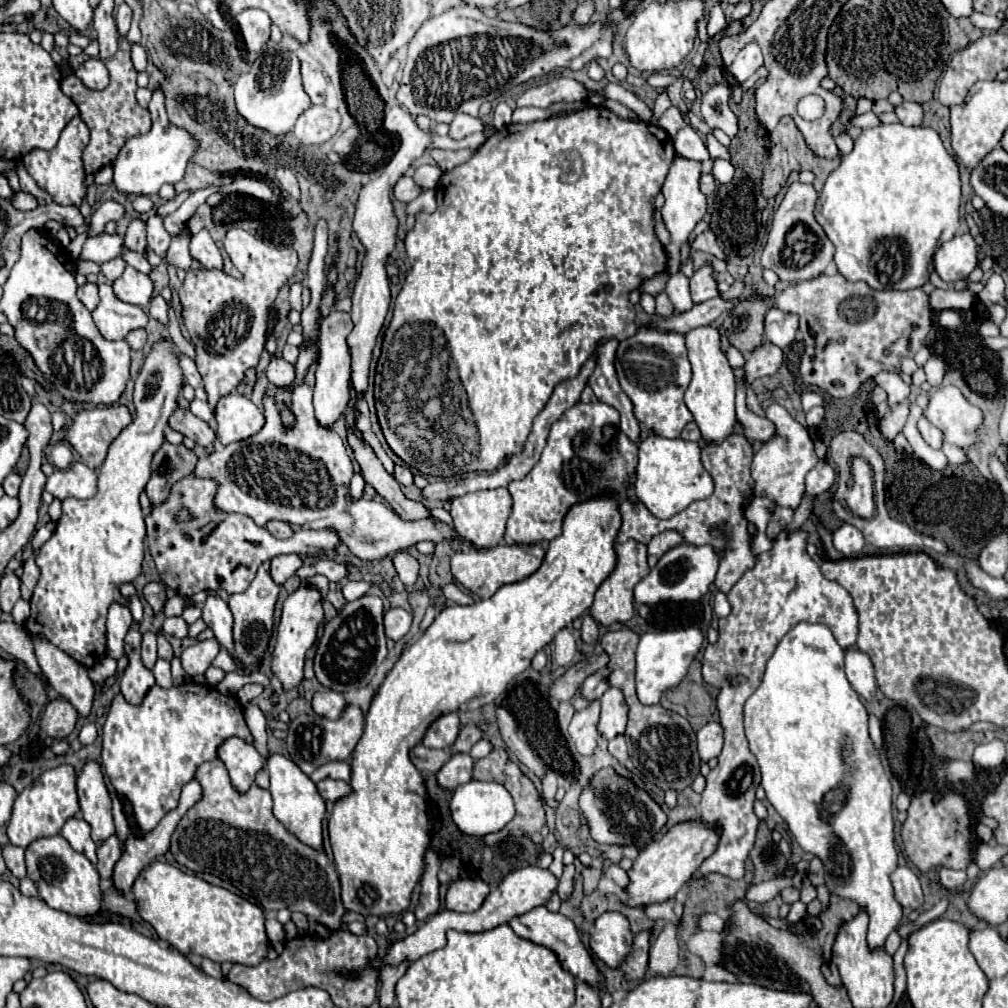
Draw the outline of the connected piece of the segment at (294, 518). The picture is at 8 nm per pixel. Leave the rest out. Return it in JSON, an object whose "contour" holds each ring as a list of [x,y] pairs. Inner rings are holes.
{"contour":[[[313,361],[301,385],[293,391],[269,385],[263,395],[267,423],[257,435],[225,447],[219,445],[199,457],[195,477],[217,483],[213,507],[225,513],[247,515],[259,527],[277,519],[289,523],[293,529],[335,529],[351,553],[361,561],[383,559],[385,555],[407,549],[423,539],[433,543],[449,537],[459,539],[449,525],[437,519],[403,521],[377,499],[367,501],[349,495],[349,481],[353,477],[351,457],[347,455],[341,437],[315,419],[311,403],[315,367],[317,363]],[[285,407],[295,415],[291,427],[285,427],[281,421],[281,411]]]}

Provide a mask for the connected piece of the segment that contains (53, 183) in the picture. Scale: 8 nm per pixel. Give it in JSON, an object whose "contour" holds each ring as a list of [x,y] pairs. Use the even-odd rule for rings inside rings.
{"contour":[[[73,117],[67,123],[67,127],[63,129],[63,133],[61,133],[59,143],[55,145],[55,149],[51,149],[51,151],[35,149],[31,153],[31,161],[27,159],[27,171],[31,173],[31,177],[59,205],[75,205],[75,207],[79,207],[81,201],[87,195],[87,185],[85,185],[85,175],[83,175],[83,163],[81,163],[81,153],[87,147],[87,143],[89,143],[89,129],[87,129],[87,125],[79,117]]]}

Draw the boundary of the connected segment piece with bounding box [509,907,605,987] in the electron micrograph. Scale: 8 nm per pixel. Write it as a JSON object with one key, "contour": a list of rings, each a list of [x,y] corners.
{"contour":[[[535,907],[535,909],[531,909],[529,913],[511,919],[511,921],[509,921],[509,927],[511,927],[519,937],[529,939],[529,941],[533,941],[533,943],[537,943],[537,945],[543,945],[543,947],[551,949],[551,951],[557,955],[561,967],[563,967],[565,971],[569,971],[575,979],[579,979],[579,981],[583,981],[583,983],[587,983],[587,985],[591,985],[591,987],[599,987],[599,985],[603,983],[603,979],[605,979],[603,973],[601,973],[599,967],[595,965],[591,953],[589,953],[589,951],[585,949],[585,945],[581,943],[579,933],[577,933],[577,927],[575,927],[575,923],[573,923],[569,917],[565,917],[565,915],[561,915],[561,913],[551,913],[551,911],[547,911],[545,907]]]}

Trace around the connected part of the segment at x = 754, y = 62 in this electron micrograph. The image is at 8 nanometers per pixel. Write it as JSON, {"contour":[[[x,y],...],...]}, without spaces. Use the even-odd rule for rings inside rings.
{"contour":[[[747,45],[739,51],[735,61],[725,69],[726,79],[731,81],[733,85],[739,85],[745,79],[749,79],[761,65],[763,65],[763,55],[761,55],[759,47],[757,45]]]}

